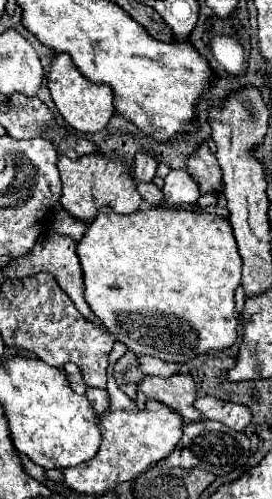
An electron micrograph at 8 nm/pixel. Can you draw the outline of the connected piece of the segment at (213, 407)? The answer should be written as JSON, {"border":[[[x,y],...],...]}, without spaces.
{"border":[[[199,397],[195,401],[195,409],[205,419],[219,421],[219,423],[231,427],[233,431],[243,431],[251,421],[249,407],[237,405],[237,403],[227,403],[227,401],[215,399],[215,397]]]}

